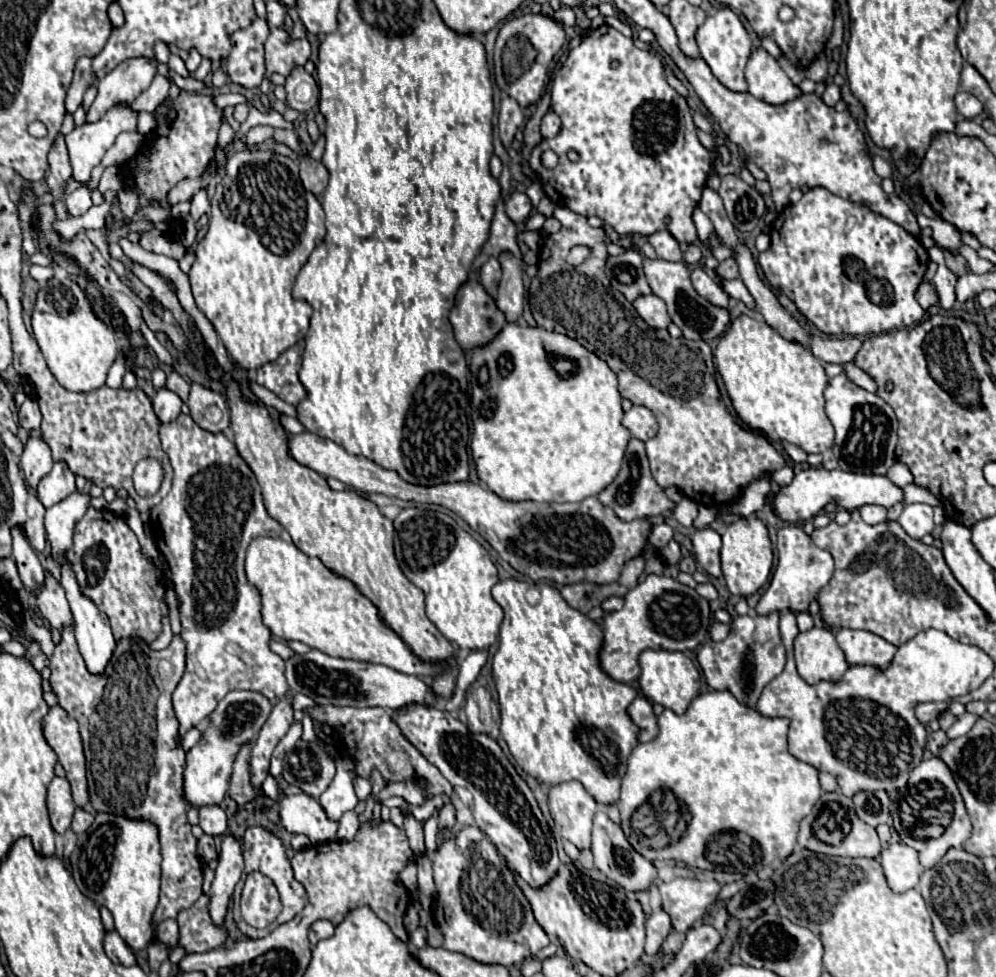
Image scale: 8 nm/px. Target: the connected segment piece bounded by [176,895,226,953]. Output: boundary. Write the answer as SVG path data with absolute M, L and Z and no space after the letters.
M202 895L190 909L182 911L176 921L180 925L180 945L186 947L186 953L204 953L226 941L226 931L210 921L206 895Z

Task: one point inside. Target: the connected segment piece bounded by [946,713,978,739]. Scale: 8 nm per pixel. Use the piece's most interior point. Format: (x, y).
(962, 726)

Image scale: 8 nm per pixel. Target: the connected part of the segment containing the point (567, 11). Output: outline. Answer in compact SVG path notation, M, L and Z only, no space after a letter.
M562 5L562 7L554 13L554 19L556 19L558 23L566 25L566 27L574 27L574 23L576 23L576 15L574 15L574 11L572 11L570 7L566 7L566 5Z

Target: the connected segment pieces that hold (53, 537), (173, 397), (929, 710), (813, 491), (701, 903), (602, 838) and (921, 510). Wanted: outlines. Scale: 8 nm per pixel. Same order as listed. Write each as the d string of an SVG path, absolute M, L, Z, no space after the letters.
M76 491L72 495L68 495L64 501L46 509L46 517L44 517L46 539L50 543L52 557L56 557L60 563L64 563L68 559L68 555L72 553L74 525L86 513L88 503L90 503L90 497Z
M158 389L156 397L152 399L152 405L154 405L154 413L156 413L158 421L162 425L166 425L166 423L172 423L180 415L182 401L176 393L172 393L168 389Z
M940 701L940 703L918 703L916 705L916 719L920 723L928 723L932 719L936 719L940 713L946 711L946 707L950 705L950 701Z
M822 467L806 469L796 473L794 481L786 487L782 487L780 495L774 499L774 511L788 523L806 521L818 515L828 503L836 503L838 507L844 507L848 511L860 509L862 505L882 505L892 507L894 503L902 501L902 491L890 483L888 477L880 475L858 475L858 473L846 473L842 469L826 471Z
M678 877L678 879L670 881L670 883L660 883L658 889L660 889L660 895L662 895L662 909L664 909L664 911L670 915L670 919L672 919L672 931L670 931L670 935L664 939L664 943L662 943L662 947L660 947L660 955L662 955L662 957L664 957L664 955L676 955L676 953L678 953L678 947L682 947L682 943L684 943L684 939L686 939L688 929L690 929L696 921L700 921L700 919L706 915L706 911L710 909L710 905L716 901L716 897L718 897L718 893L720 893L720 885L718 885L716 881L712 881L712 879L692 881L692 879L682 879L682 877Z
M598 811L594 815L594 827L592 827L592 853L594 853L594 865L604 875L614 879L618 885L622 885L628 891L640 891L648 889L648 885L656 877L656 867L646 861L642 855L638 855L630 843L626 841L620 825L616 825L604 811Z
M906 505L902 515L898 517L898 523L902 525L902 529L914 537L914 539L922 539L924 535L932 533L934 529L934 521L932 521L932 507L930 505Z

